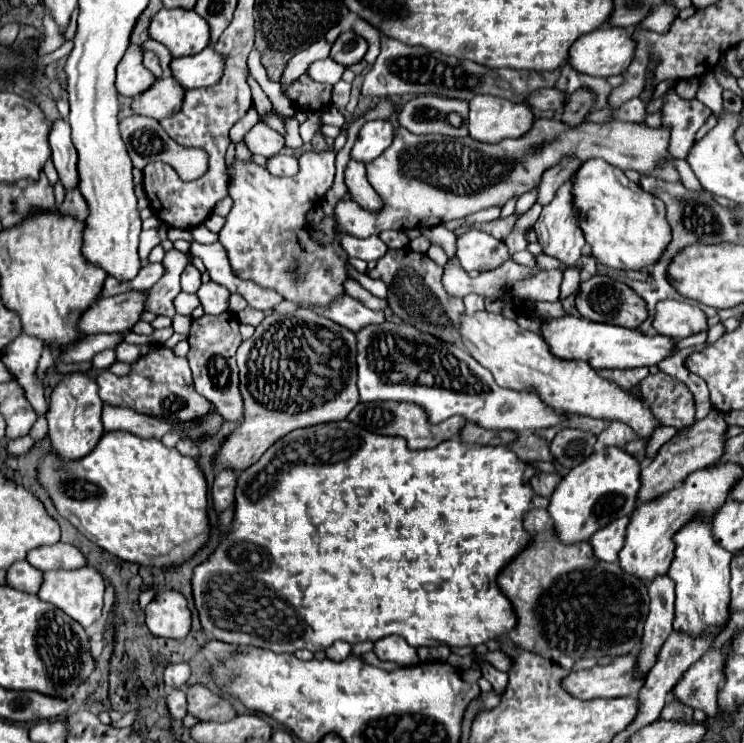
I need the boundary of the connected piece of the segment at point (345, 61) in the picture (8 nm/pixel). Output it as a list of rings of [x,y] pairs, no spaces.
[[[344,32],[332,44],[330,58],[348,68],[352,64],[358,64],[364,58],[366,50],[368,50],[368,44],[362,36],[358,36],[356,32]]]

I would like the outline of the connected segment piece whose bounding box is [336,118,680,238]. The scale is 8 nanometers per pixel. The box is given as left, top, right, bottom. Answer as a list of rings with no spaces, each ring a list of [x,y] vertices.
[[[538,118],[532,130],[522,138],[502,140],[498,144],[482,144],[470,136],[416,136],[398,126],[394,142],[374,162],[366,164],[368,182],[378,192],[384,206],[378,212],[368,212],[356,202],[338,202],[336,228],[356,238],[368,238],[384,230],[430,228],[482,208],[504,206],[512,196],[520,196],[534,188],[542,172],[566,154],[576,154],[584,162],[602,158],[620,170],[636,170],[640,174],[650,174],[652,178],[662,178],[664,182],[678,182],[680,174],[672,154],[666,150],[668,140],[670,130],[666,130],[666,126],[650,128],[646,124],[620,120],[608,124],[578,124],[570,128],[560,120]]]

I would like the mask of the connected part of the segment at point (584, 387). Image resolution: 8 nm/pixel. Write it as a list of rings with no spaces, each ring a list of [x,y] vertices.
[[[480,310],[472,316],[462,314],[460,338],[470,356],[492,372],[496,384],[512,390],[538,390],[540,398],[554,410],[600,420],[620,420],[632,426],[642,438],[652,436],[654,428],[658,426],[650,408],[636,400],[628,390],[622,390],[614,382],[600,378],[586,362],[568,362],[552,356],[540,334],[522,330],[514,320],[504,318],[502,314],[492,314],[486,310]]]

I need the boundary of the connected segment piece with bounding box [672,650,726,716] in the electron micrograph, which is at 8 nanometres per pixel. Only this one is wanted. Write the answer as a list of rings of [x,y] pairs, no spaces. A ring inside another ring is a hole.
[[[710,650],[694,666],[690,666],[680,682],[674,686],[672,694],[686,706],[700,708],[708,716],[718,714],[718,686],[722,684],[722,666],[726,656],[722,650]]]

